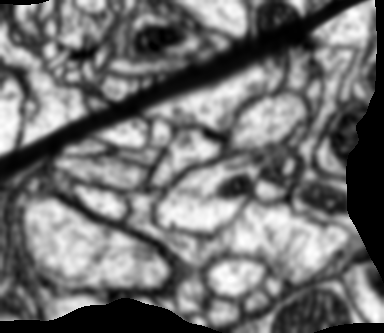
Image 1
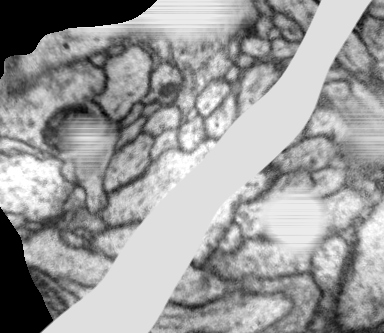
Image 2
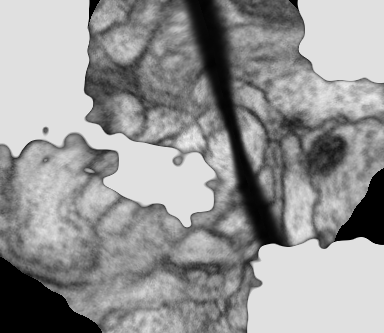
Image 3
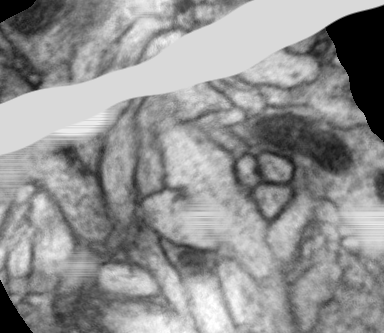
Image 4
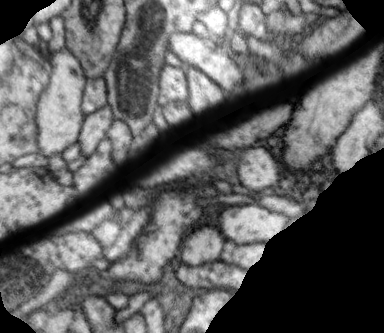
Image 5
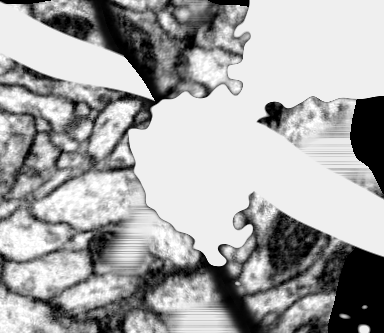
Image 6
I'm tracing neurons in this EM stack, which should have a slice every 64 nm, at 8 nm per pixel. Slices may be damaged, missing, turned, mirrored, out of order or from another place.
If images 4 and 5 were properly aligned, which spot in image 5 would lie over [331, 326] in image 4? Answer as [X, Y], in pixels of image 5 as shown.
[300, 4]

